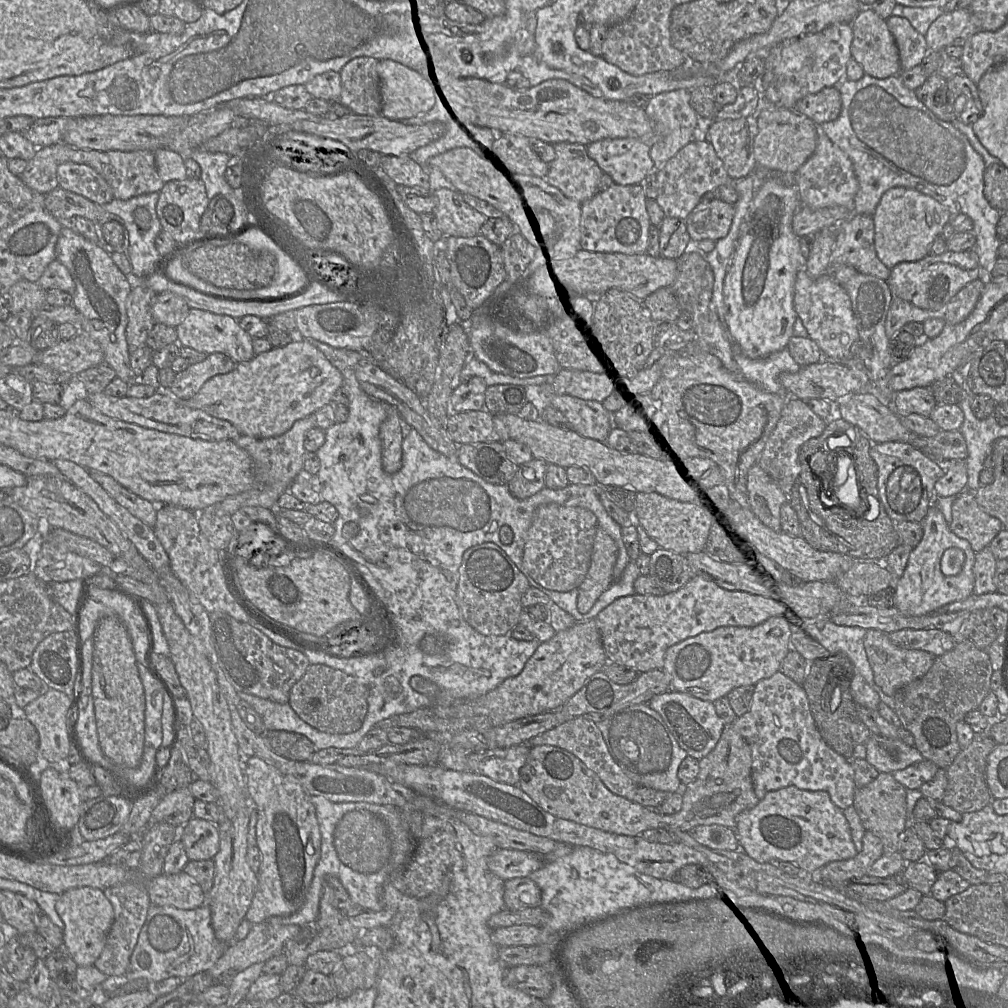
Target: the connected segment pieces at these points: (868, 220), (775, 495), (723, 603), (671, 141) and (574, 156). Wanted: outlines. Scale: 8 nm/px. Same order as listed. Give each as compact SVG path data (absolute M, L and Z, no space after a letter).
M853 214L839 224L831 266L844 264L860 273L887 280L890 269L877 255L874 234L872 215Z
M758 464L748 471L747 491L751 510L759 520L775 531L782 530L781 507L788 495Z
M694 575L683 587L664 595L633 594L617 598L595 617L608 663L615 663L637 671L639 674L662 669L667 649L687 638L719 627L754 627L776 613L788 613L777 602L744 591L731 591L718 586L712 580Z
M677 89L652 96L645 108L646 114L654 124L655 136L648 143L655 168L662 168L680 149L693 140L706 140L709 122L703 121L691 105L691 91Z
M560 142L554 148L556 158L549 164L549 182L581 204L595 196L604 172L589 156L587 146Z

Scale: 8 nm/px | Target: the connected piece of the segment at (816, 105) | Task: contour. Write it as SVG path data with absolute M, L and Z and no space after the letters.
M834 86L826 87L802 98L795 109L820 126L839 117L842 109L841 94Z

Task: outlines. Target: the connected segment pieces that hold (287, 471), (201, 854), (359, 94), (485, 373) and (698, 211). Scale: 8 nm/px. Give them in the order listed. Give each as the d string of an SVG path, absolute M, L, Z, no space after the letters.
M315 415L297 420L293 426L284 434L269 438L256 438L240 435L233 441L250 456L254 468L254 483L252 487L244 492L230 496L213 507L216 512L231 516L243 507L258 506L274 510L279 497L286 492L295 477L303 469L304 438L308 430L316 426Z
M192 817L180 828L178 838L184 844L189 860L213 859L220 849L219 830L215 823Z
M368 57L355 58L347 62L339 72L341 94L337 101L348 107L354 114L381 115L377 62L377 59Z
M468 354L465 363L459 374L455 375L451 381L451 390L454 391L457 386L472 377L480 377L487 386L494 384L512 384L524 388L527 386L539 386L552 381L553 375L535 376L531 378L518 378L492 371L485 363Z
M703 198L685 220L693 244L705 239L723 239L730 231L735 212L733 204L715 198Z

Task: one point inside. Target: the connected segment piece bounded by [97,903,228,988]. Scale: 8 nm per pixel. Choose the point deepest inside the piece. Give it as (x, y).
(173, 942)

